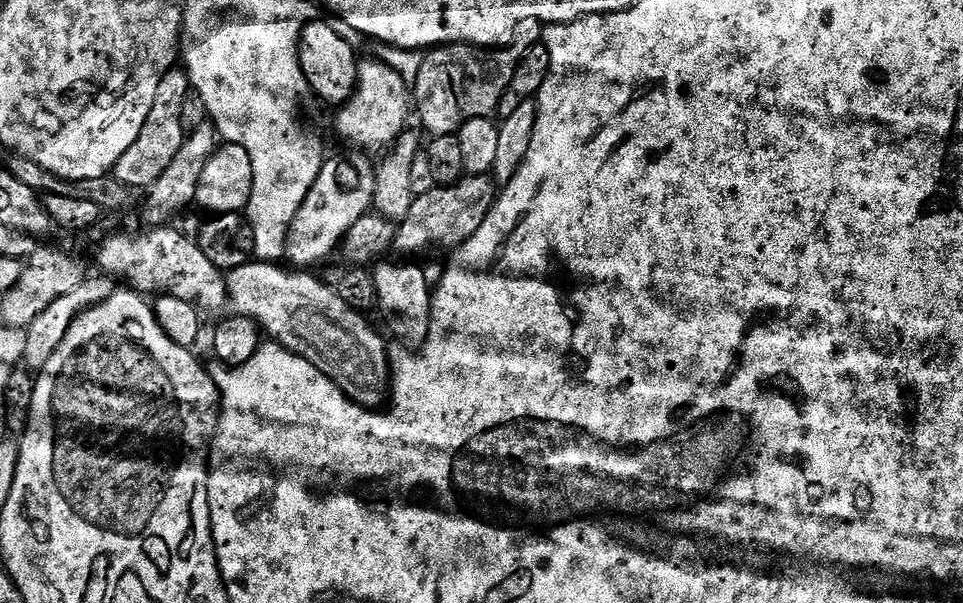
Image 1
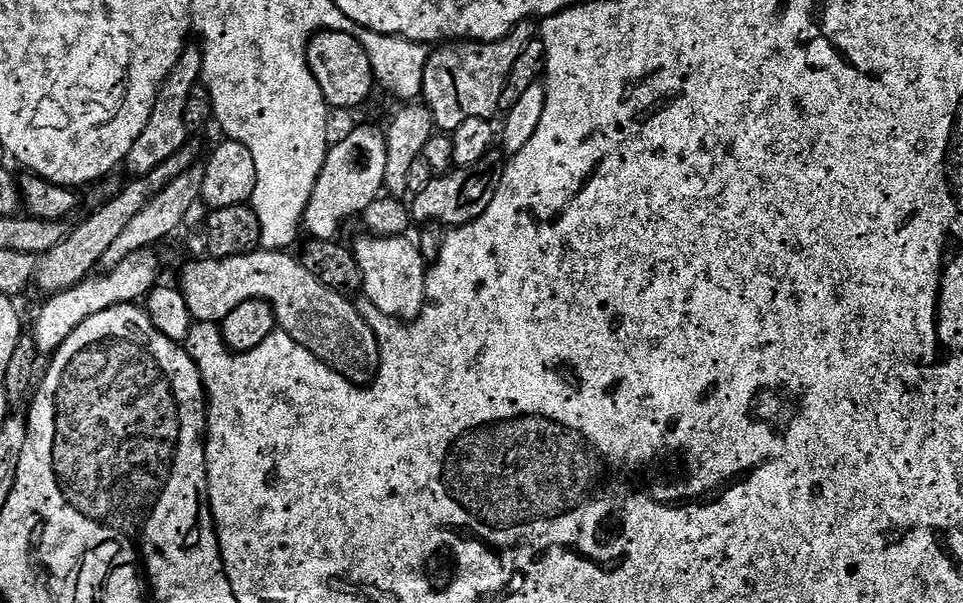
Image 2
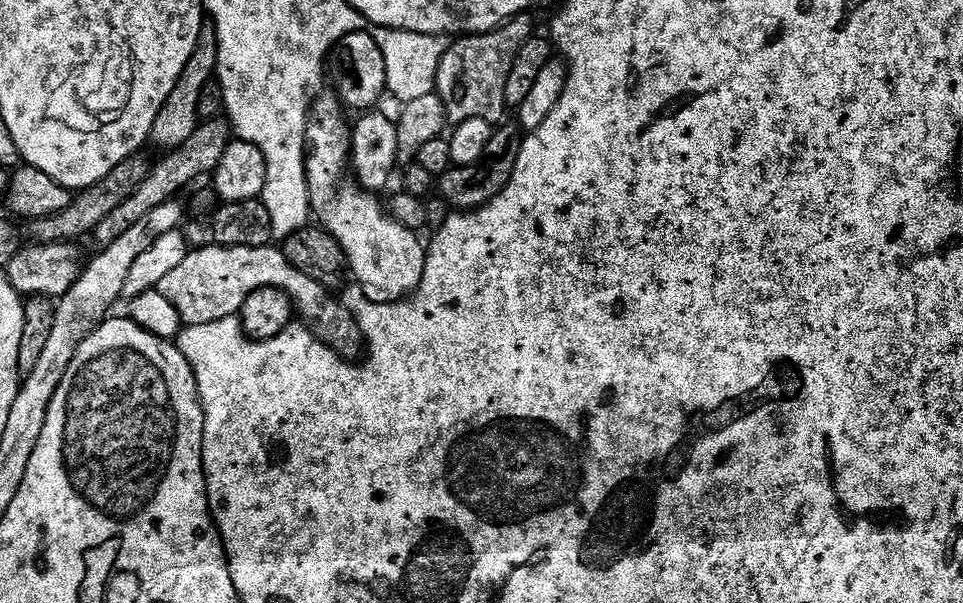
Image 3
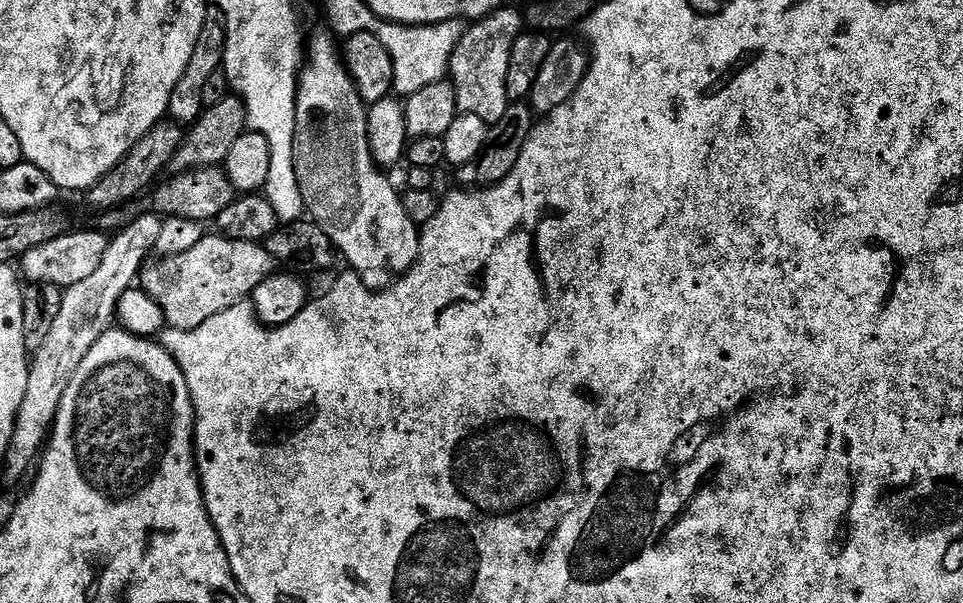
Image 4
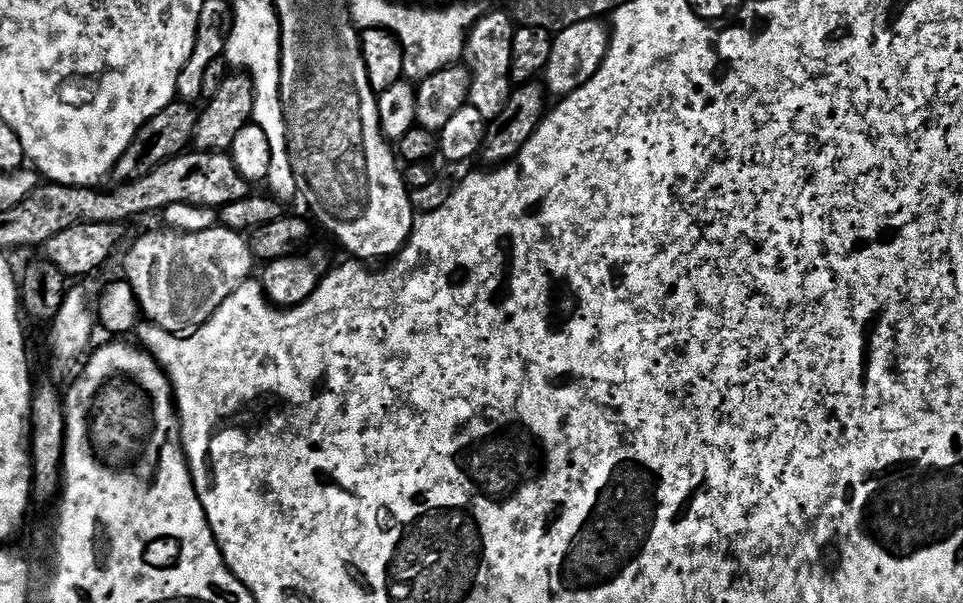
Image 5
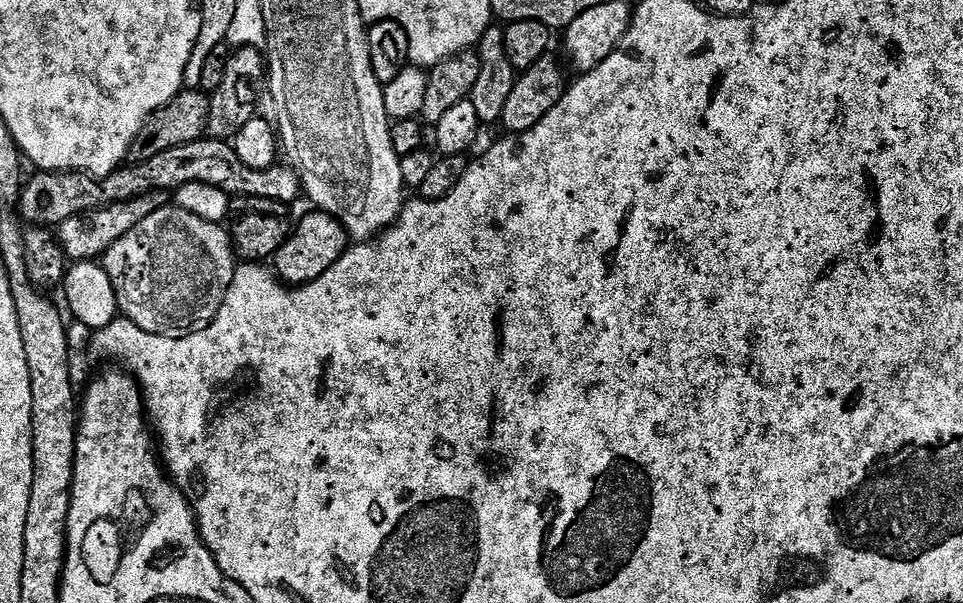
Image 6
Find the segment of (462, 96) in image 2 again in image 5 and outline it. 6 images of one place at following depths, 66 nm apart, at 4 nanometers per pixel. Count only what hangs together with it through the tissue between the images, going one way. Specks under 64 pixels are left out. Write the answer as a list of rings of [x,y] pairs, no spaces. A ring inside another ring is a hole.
[[[485,11],[468,35],[462,57],[468,72],[472,75],[468,104],[478,110],[485,122],[502,114],[502,106],[506,106],[508,96],[512,93],[514,85],[510,78],[510,50],[514,46],[516,30],[517,25],[507,11]]]

